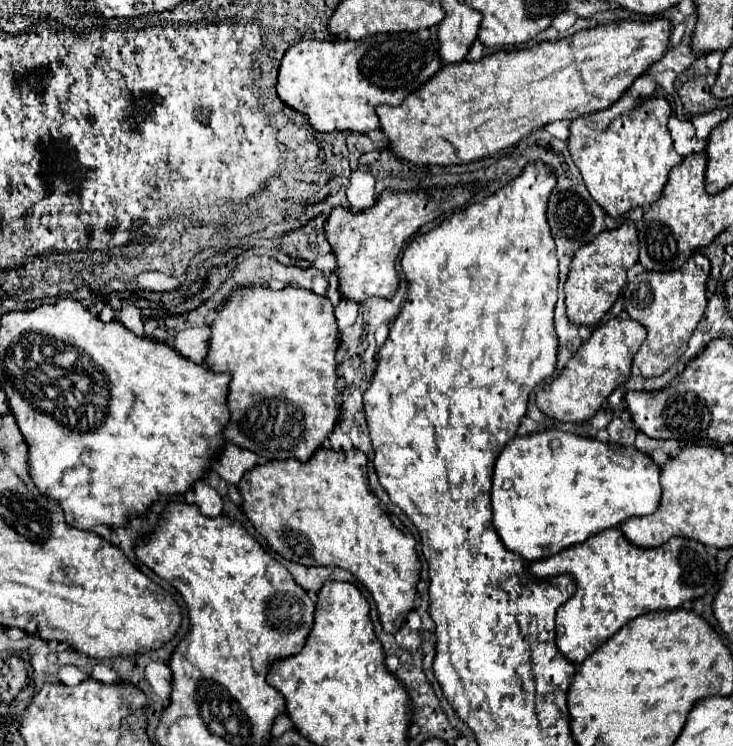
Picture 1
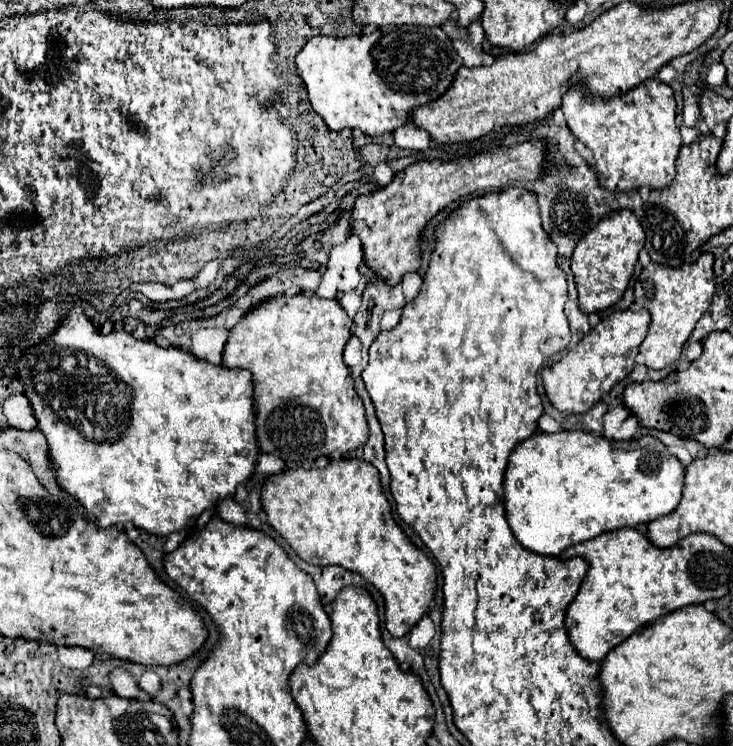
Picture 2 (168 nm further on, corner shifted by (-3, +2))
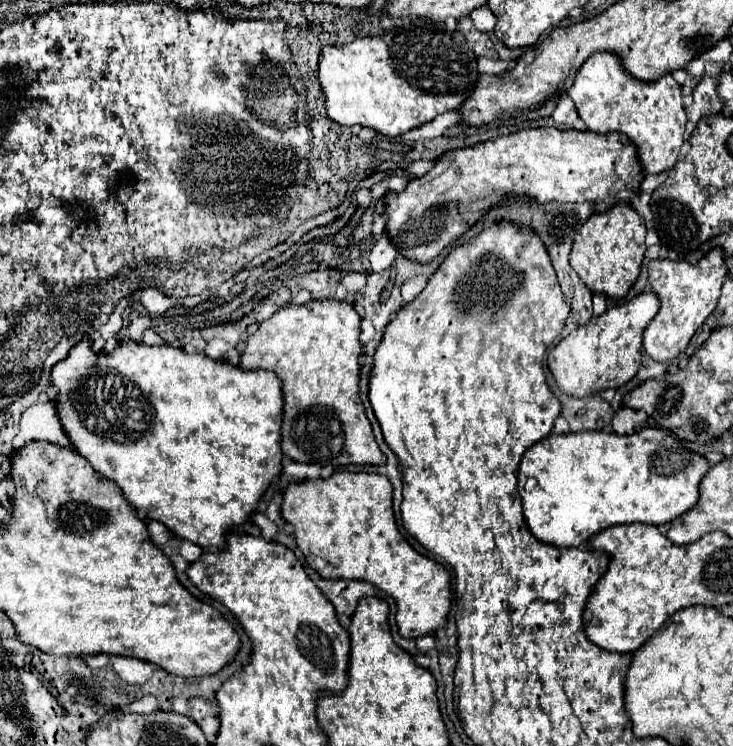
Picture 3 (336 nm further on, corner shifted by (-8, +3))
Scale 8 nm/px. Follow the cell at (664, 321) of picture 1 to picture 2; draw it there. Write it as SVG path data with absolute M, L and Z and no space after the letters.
M707 252L699 256L697 262L683 264L677 268L651 262L639 274L635 282L635 306L651 312L649 332L639 346L639 352L643 354L647 368L661 370L681 356L683 344L691 336L697 320L707 312L715 292L713 260L713 254Z

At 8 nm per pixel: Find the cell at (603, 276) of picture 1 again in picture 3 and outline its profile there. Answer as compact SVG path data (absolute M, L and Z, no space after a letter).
M620 201L612 209L592 215L580 227L572 245L570 265L592 293L620 299L628 293L628 289L634 285L640 273L640 265L646 251L644 239L646 239L644 219L636 213L636 209L630 203Z

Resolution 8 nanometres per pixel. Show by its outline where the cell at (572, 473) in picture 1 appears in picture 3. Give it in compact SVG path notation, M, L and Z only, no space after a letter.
M644 427L632 435L604 431L578 431L548 435L534 443L518 469L518 491L530 533L554 547L580 547L594 533L618 523L664 525L686 513L698 501L698 483L708 471L708 461L684 447L668 429Z

